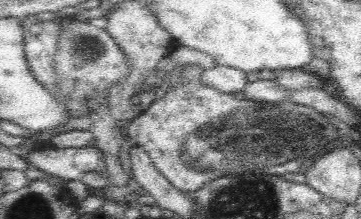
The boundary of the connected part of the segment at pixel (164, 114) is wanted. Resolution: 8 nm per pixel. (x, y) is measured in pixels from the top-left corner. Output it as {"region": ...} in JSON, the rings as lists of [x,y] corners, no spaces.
{"region":[[[190,66],[178,70],[173,82],[163,97],[154,100],[148,109],[142,110],[133,120],[120,127],[121,135],[132,143],[142,147],[150,156],[156,170],[179,191],[190,193],[208,185],[210,179],[218,179],[226,173],[248,173],[248,171],[264,171],[274,175],[296,173],[300,165],[310,159],[316,160],[326,153],[326,147],[338,143],[338,129],[330,123],[326,116],[310,106],[296,103],[254,103],[237,99],[234,94],[225,94],[207,86],[200,78],[201,67]]]}

